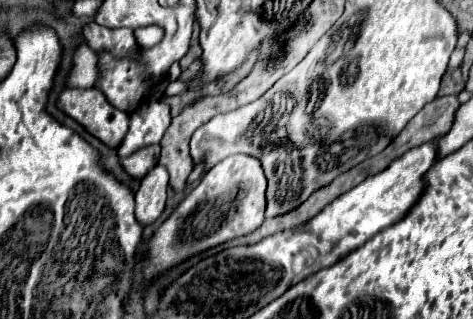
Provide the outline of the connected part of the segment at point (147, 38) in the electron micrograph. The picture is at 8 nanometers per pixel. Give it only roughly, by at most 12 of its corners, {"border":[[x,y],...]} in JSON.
{"border":[[154,25],[136,29],[136,41],[142,49],[158,45],[164,29]]}

